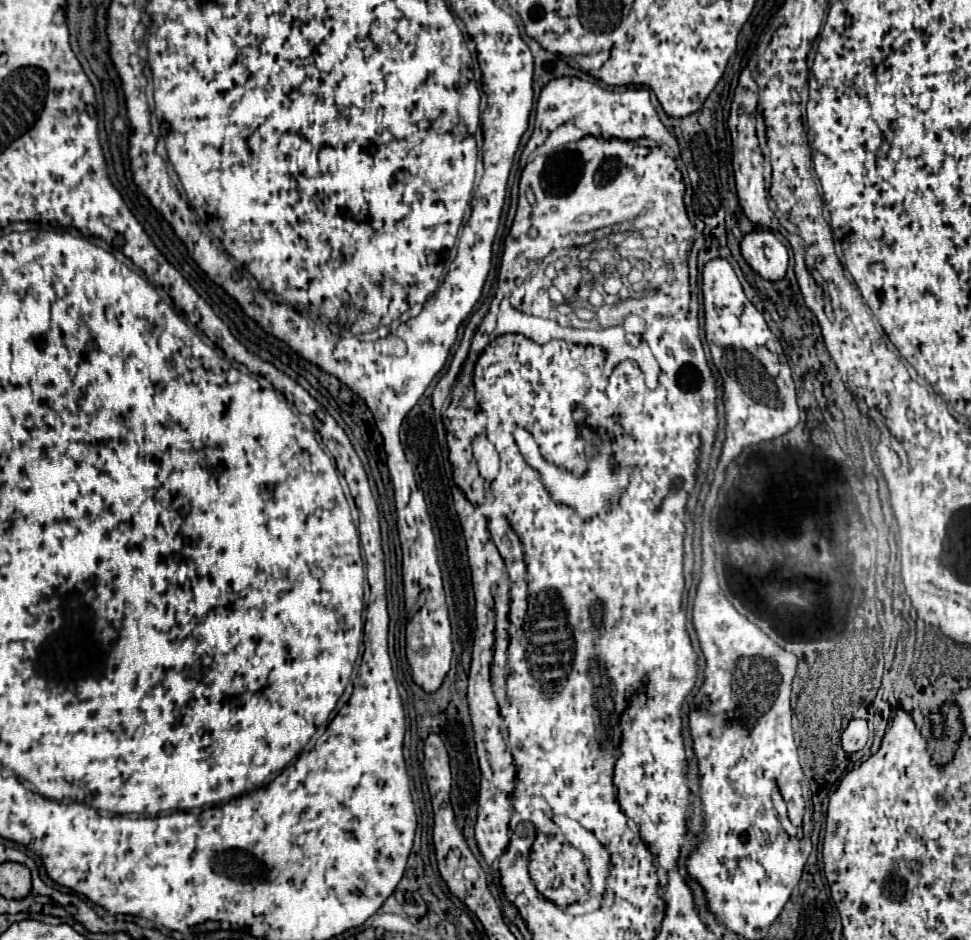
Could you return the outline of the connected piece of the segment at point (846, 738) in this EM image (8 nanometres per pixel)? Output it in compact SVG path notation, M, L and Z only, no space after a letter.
M851 720L849 726L843 732L843 748L845 752L857 752L863 750L867 744L867 722L865 720Z

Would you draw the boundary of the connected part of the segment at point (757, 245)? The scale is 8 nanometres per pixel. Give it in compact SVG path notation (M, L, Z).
M755 230L741 242L741 254L747 264L765 280L777 282L785 278L789 254L785 244L769 230Z

